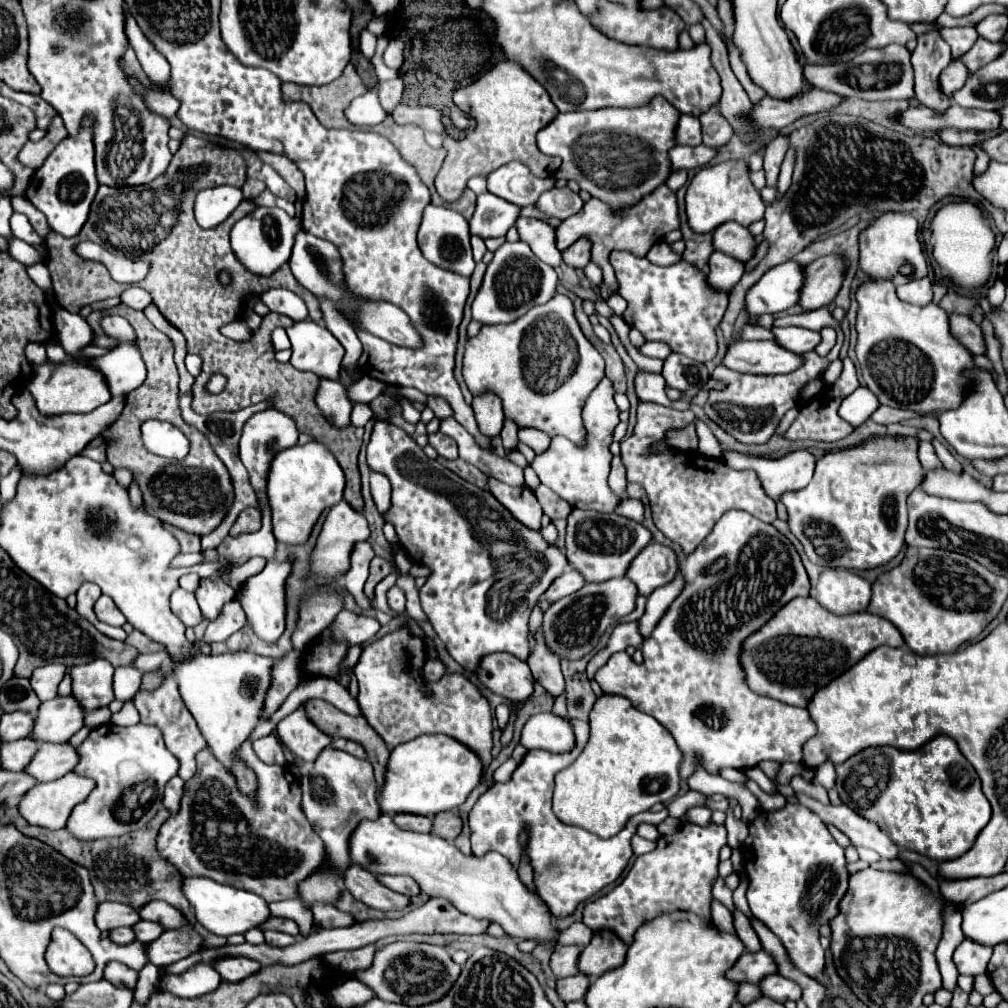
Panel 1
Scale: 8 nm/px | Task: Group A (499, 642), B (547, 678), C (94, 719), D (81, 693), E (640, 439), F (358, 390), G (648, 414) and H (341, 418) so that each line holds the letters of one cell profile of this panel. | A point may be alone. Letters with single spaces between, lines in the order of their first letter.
A
B
C
D
E G
F
H

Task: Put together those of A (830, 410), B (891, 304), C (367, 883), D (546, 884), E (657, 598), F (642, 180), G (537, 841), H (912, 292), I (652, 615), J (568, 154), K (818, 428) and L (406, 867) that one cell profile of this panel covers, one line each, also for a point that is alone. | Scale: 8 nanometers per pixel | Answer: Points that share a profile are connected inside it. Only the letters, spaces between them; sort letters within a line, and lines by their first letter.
A K
B
C
D G
E I
F J
H
L

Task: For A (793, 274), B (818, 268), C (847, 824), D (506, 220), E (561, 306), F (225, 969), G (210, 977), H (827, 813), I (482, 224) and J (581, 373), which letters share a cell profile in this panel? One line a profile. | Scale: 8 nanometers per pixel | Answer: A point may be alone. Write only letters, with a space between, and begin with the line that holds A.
A
B
C H
D I
E J
F
G

